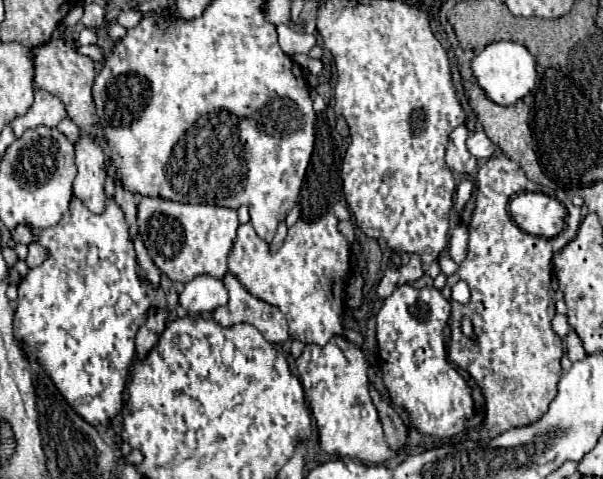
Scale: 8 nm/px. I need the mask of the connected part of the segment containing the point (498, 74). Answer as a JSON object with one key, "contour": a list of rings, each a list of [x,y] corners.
{"contour":[[[497,41],[497,43],[487,45],[483,51],[477,53],[471,67],[485,95],[497,105],[513,105],[515,101],[529,95],[539,81],[535,57],[527,51],[525,45],[515,43],[515,41]]]}

